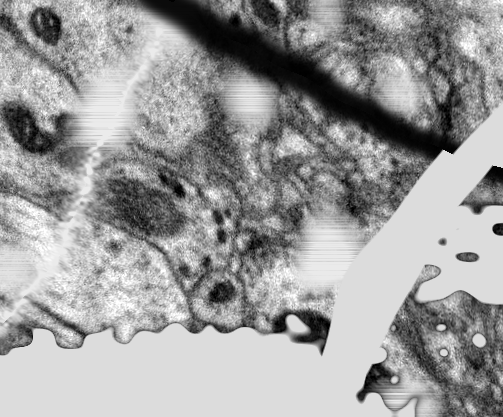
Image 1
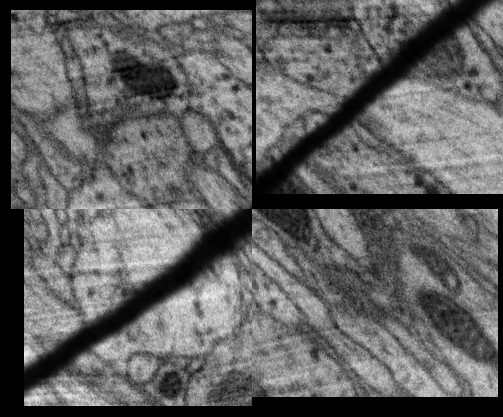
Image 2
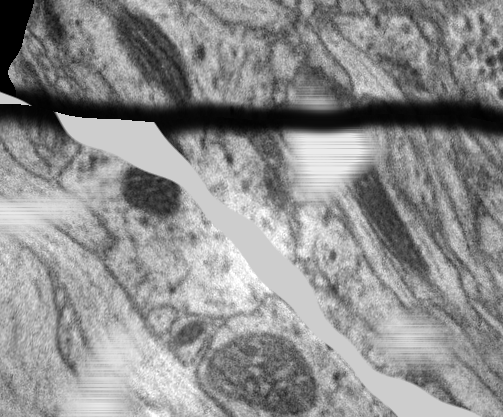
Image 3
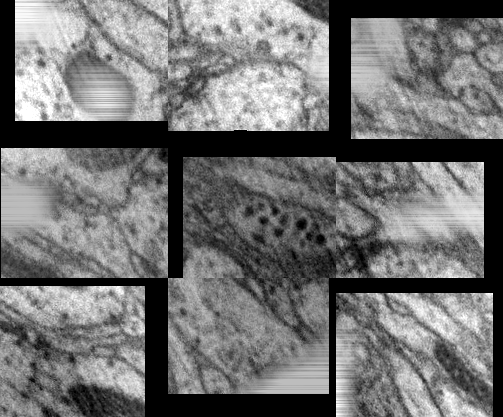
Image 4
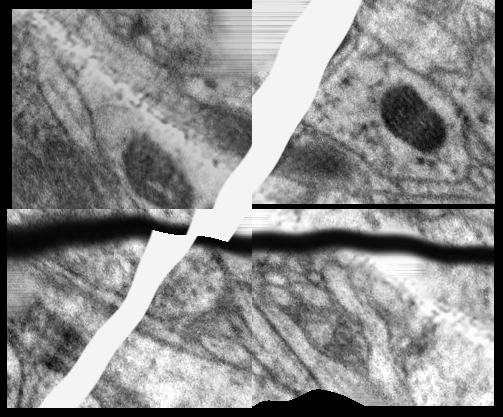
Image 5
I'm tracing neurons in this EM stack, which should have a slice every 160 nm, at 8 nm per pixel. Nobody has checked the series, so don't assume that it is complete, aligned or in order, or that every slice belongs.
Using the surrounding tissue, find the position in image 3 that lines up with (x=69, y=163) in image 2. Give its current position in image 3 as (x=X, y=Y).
(x=132, y=94)

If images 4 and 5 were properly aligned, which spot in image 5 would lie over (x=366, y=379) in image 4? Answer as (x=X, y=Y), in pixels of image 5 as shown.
(x=36, y=128)

